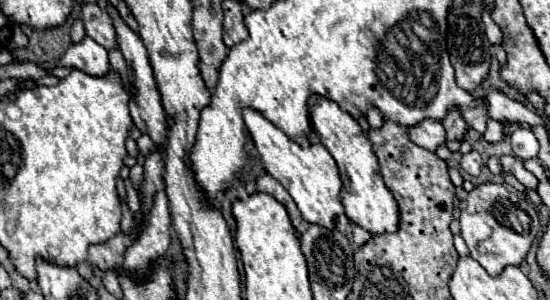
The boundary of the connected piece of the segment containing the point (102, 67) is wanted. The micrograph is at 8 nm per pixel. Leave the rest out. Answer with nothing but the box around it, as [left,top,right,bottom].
[39,37,111,75]

